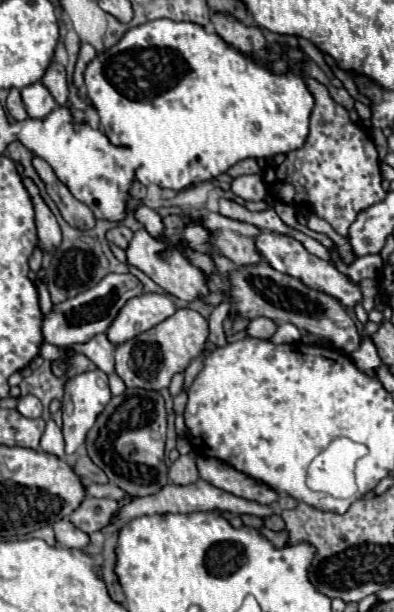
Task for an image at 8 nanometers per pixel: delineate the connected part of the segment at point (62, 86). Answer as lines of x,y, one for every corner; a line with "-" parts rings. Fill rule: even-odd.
53,62
53,64
47,68
47,72
45,72
45,76
43,76
41,82
49,88
49,92
53,94
53,98
55,98
57,104
65,104
65,102
67,102
69,86
67,86
67,72
65,72
65,66

